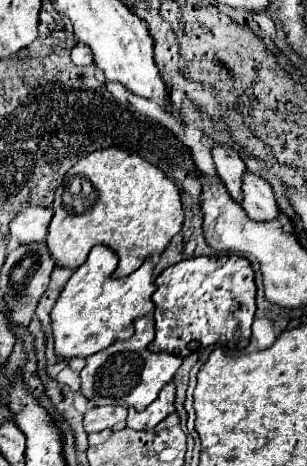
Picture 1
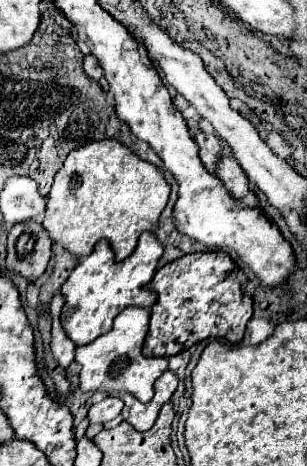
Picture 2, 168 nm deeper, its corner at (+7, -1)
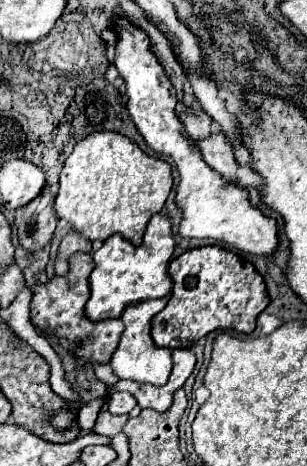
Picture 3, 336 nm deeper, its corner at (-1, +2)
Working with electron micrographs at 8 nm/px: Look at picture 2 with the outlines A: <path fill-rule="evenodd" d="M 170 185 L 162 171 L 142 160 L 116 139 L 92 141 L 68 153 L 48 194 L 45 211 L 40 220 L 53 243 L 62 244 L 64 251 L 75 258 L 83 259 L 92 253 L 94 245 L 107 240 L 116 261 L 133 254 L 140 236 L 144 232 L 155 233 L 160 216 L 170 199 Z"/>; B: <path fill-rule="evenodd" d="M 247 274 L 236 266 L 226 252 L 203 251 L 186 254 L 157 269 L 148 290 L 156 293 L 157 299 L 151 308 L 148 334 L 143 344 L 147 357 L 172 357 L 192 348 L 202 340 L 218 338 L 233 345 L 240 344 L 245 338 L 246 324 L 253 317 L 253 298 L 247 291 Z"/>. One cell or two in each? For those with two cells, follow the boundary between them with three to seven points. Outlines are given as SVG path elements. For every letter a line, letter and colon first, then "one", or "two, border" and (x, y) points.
A: one
B: one

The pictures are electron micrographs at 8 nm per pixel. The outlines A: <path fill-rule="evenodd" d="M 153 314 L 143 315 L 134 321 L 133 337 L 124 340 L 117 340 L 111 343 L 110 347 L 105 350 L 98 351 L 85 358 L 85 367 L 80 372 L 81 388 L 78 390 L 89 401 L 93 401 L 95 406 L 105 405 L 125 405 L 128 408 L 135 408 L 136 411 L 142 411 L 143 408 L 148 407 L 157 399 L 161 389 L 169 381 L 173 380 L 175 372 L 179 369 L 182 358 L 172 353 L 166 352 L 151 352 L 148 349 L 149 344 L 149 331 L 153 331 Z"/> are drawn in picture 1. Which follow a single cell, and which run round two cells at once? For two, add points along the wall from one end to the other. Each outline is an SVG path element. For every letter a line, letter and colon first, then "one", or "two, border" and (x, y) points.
A: one

